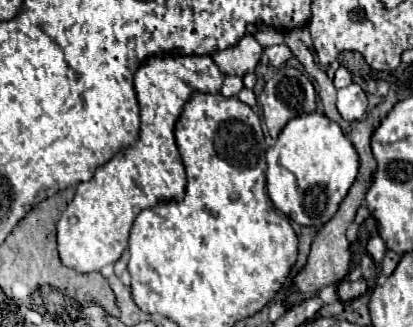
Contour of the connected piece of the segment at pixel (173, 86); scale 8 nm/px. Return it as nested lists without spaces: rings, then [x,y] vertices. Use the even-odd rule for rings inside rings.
[[[158,54],[142,62],[134,74],[134,88],[140,102],[140,138],[104,166],[98,166],[92,180],[78,184],[74,200],[56,226],[58,254],[64,266],[76,272],[98,272],[114,264],[128,246],[134,218],[142,210],[184,198],[186,174],[174,140],[174,124],[194,90],[216,94],[222,80],[224,74],[210,56]]]

